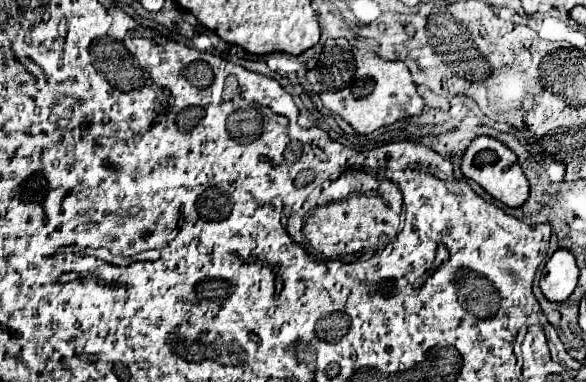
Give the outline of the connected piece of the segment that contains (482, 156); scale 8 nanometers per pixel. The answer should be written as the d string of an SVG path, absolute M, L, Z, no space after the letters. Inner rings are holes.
M477 136L469 148L463 154L461 172L475 180L487 194L491 194L495 200L503 202L509 208L519 208L529 198L529 182L517 162L517 156L513 150L509 150L503 142L491 138L491 136Z

